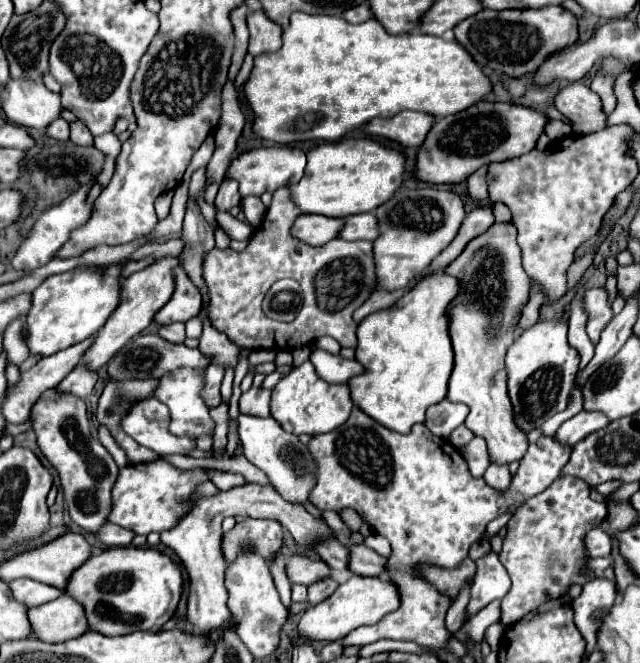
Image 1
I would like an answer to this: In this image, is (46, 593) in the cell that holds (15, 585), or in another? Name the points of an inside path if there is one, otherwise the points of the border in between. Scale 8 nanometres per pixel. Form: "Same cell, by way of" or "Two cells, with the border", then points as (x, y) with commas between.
Same cell, by way of (30, 586)

